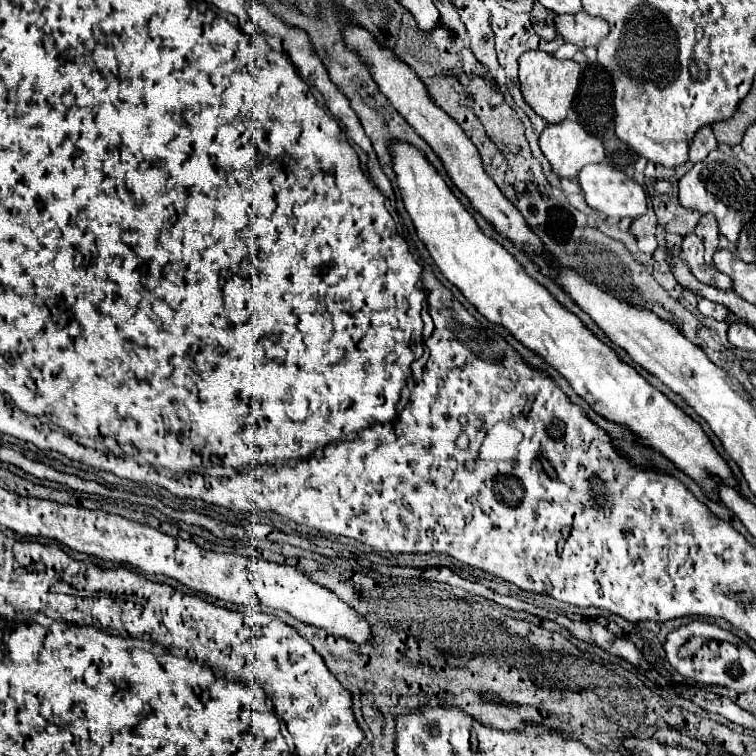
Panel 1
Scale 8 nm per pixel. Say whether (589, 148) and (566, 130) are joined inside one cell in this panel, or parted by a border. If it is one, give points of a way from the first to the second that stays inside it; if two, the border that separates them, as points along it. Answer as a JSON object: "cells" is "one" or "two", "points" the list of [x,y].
{"cells":"one","points":[[586,147]]}

